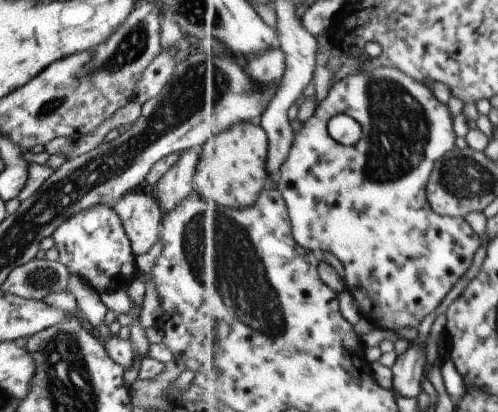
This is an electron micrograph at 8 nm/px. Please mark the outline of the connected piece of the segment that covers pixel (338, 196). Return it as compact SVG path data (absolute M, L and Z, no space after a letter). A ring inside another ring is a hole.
M383 67L383 68L376 68L374 71L371 72L363 72L358 71L352 74L349 74L344 79L341 79L337 81L331 87L328 95L326 98L318 105L315 113L307 119L305 123L302 125L302 129L296 134L295 142L293 145L293 148L290 152L290 157L288 158L288 161L282 166L281 170L281 177L275 185L275 187L278 189L278 191L283 195L283 198L285 199L286 205L288 206L289 216L292 220L292 231L294 239L297 241L298 245L301 245L305 249L305 252L313 252L318 253L318 251L326 251L330 252L341 262L343 265L344 271L345 271L345 277L344 282L346 283L347 291L354 297L354 300L356 301L356 305L359 307L359 311L363 317L367 317L367 319L374 323L375 327L378 327L379 329L383 330L394 330L398 327L405 327L405 326L411 326L413 328L417 328L418 325L421 325L423 323L423 319L425 317L429 317L441 303L443 303L443 299L449 295L449 292L453 287L455 287L455 283L469 271L469 267L471 267L471 263L473 263L473 257L475 257L475 253L477 253L477 249L481 247L481 239L479 239L479 235L471 229L471 225L465 221L463 217L459 218L456 216L441 216L435 213L435 211L431 208L431 205L428 201L427 196L427 189L428 184L430 181L430 176L432 175L434 164L441 159L441 157L444 157L449 151L453 151L453 149L456 149L455 147L455 131L453 131L453 118L451 118L451 115L449 115L449 109L447 109L447 105L445 103L441 103L441 101L438 101L435 98L435 95L433 94L433 91L428 87L427 84L420 83L419 81L416 81L415 79L412 79L411 77L408 77L407 75L404 75L399 69L391 68L391 67ZM337 115L349 115L350 117L353 117L364 129L364 137L356 144L351 146L343 146L341 143L338 143L331 137L329 134L329 123L331 122L331 119L333 117L336 117Z

